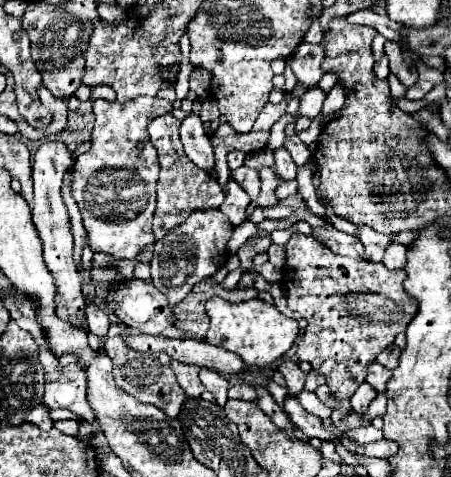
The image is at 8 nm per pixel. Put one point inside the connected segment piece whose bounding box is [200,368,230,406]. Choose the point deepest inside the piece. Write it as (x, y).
(216, 384)

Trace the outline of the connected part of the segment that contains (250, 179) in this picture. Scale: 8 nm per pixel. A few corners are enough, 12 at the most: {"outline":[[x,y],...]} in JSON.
{"outline":[[240,166],[234,180],[253,200],[260,192],[258,170]]}

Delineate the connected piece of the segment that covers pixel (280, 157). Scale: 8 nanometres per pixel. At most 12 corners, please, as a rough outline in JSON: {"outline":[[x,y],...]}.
{"outline":[[286,148],[274,150],[276,174],[296,178],[296,164]]}

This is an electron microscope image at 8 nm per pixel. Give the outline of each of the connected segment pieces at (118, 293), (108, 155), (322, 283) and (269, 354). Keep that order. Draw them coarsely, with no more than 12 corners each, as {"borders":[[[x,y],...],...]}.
{"borders":[[[132,278],[108,292],[120,322],[160,336],[176,322],[152,282]],[[94,102],[72,198],[94,252],[154,244],[152,118],[172,104]],[[294,232],[298,358],[350,398],[416,302],[404,270]],[[210,298],[206,342],[248,366],[286,354],[298,322],[260,298]]]}

